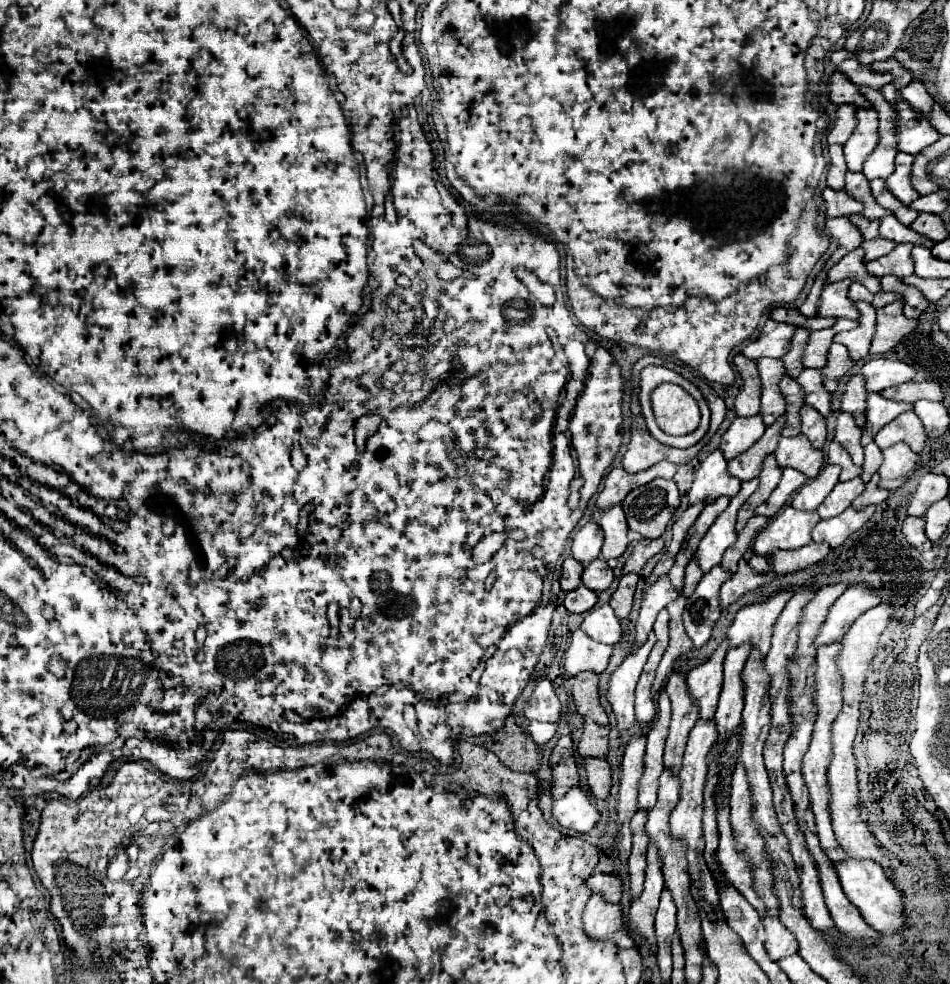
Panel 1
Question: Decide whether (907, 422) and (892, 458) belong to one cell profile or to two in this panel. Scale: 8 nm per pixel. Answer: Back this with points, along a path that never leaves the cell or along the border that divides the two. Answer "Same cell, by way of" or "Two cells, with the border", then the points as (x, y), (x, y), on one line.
Two cells, with the border (882, 451), (890, 448), (893, 444), (897, 444), (897, 442), (904, 442), (911, 447), (913, 452), (919, 455)

